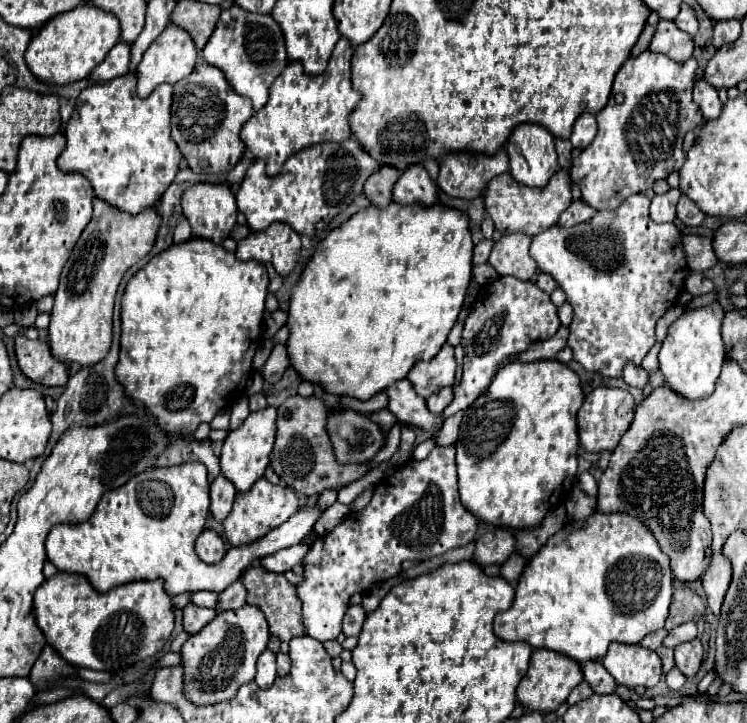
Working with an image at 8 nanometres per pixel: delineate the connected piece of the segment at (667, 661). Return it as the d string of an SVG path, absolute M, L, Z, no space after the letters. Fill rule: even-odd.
M661 646L661 648L657 650L657 654L659 654L659 658L663 660L663 674L667 674L667 672L675 666L675 662L673 662L673 650L667 648L667 646Z

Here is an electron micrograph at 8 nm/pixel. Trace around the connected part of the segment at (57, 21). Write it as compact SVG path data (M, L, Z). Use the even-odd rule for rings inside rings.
M81 4L75 10L45 22L45 26L35 32L25 52L25 60L37 80L45 84L69 84L87 78L91 70L101 64L107 52L119 42L119 34L121 26L117 16L103 12L93 4Z

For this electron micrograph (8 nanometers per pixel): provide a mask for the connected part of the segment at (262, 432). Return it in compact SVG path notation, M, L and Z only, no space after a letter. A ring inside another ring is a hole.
M267 406L263 410L251 412L247 420L229 436L225 438L223 450L221 450L221 474L229 478L239 492L245 492L253 486L255 480L259 480L269 464L269 454L273 450L277 432L277 410L273 406Z

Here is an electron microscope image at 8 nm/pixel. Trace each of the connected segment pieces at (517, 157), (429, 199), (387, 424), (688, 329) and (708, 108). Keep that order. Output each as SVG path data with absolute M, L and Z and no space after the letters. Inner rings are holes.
M521 124L507 140L509 172L527 186L545 186L553 172L559 168L553 146L553 134L543 126Z
M421 164L407 166L393 186L393 200L399 204L421 202L425 206L431 206L437 202L437 186Z
M389 410L373 412L373 414L369 414L369 420L371 420L371 422L377 422L377 426L381 428L381 432L383 432L385 438L387 438L389 430L391 430L391 428L395 426L395 422L397 422L397 418L393 418L393 414L391 414Z
M711 302L695 310L685 310L667 330L663 348L659 352L659 368L667 380L667 386L683 394L685 398L705 398L713 392L721 364L725 360L725 344L721 338L723 318L725 310L721 308L721 304Z
M699 80L695 84L695 88L693 88L693 102L699 106L699 110L701 110L705 120L717 118L721 108L723 108L723 104L717 98L717 90L711 84L707 84L705 80Z

